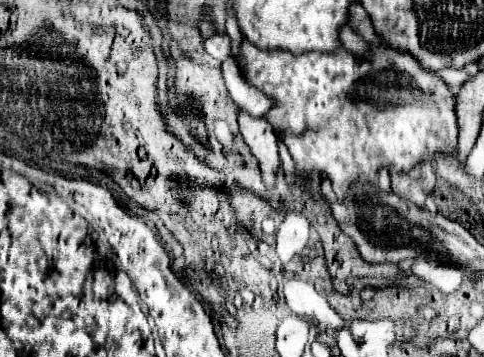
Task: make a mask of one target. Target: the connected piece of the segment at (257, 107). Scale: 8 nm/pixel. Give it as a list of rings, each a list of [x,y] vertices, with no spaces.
[[[228,57],[222,63],[222,73],[224,73],[224,81],[226,81],[230,97],[248,115],[264,117],[274,107],[274,101],[266,93],[262,93],[260,89],[252,87],[248,81],[244,81],[244,77],[242,77],[242,73],[232,57]]]

